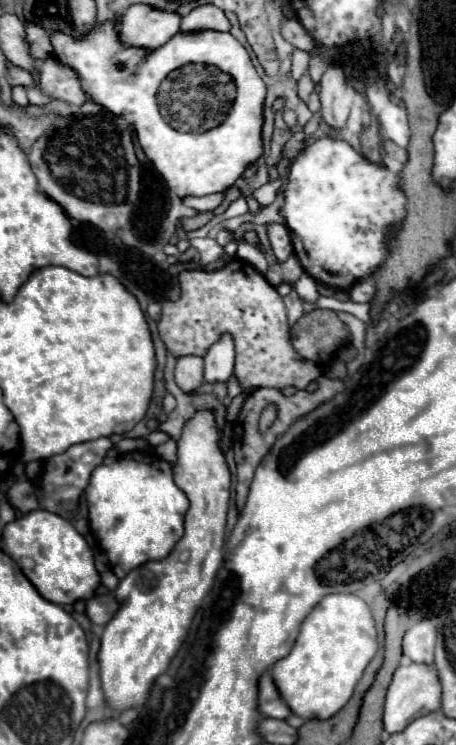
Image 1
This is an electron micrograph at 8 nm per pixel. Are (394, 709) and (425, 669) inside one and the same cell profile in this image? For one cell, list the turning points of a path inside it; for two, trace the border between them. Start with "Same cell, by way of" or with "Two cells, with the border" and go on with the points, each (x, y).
Same cell, by way of (393, 706)

